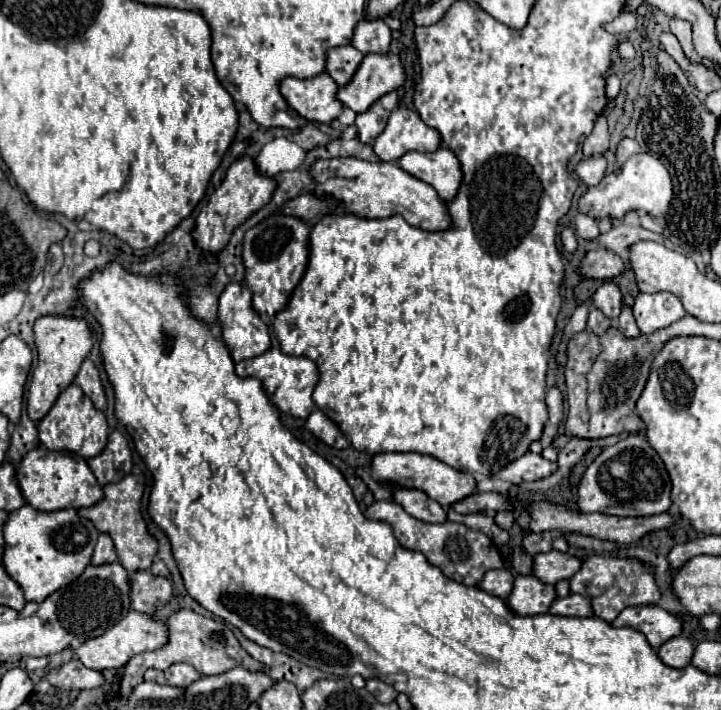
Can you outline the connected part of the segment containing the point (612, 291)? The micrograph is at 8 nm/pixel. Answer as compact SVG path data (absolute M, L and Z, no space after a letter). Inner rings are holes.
M603 283L595 295L591 297L593 307L597 307L599 311L603 311L603 315L607 315L611 321L617 321L619 313L621 313L621 305L623 305L623 297L621 291L615 283Z

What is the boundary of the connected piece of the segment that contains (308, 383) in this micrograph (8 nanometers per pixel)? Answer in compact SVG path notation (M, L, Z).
M269 349L263 355L257 355L257 357L237 363L235 371L239 377L259 379L269 401L285 415L307 419L307 415L315 409L311 395L313 395L313 389L319 381L319 371L317 371L317 365L305 357L291 357L291 355L281 353L279 349Z

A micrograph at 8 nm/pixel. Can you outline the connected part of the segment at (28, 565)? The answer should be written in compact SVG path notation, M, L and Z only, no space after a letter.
M23 505L13 511L5 523L5 555L3 567L23 587L27 601L41 603L47 595L59 587L75 581L91 563L91 555L99 537L99 531L89 519L81 519L75 509L63 509L53 513L35 511L31 505Z

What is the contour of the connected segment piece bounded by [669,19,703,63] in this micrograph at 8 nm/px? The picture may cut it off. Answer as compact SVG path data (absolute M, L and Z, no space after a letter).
M671 19L669 28L671 33L679 39L681 47L685 49L685 53L687 53L687 57L689 57L691 61L695 61L695 63L697 63L697 61L703 61L703 59L695 53L693 41L691 41L691 23L688 21L679 21L679 19Z

